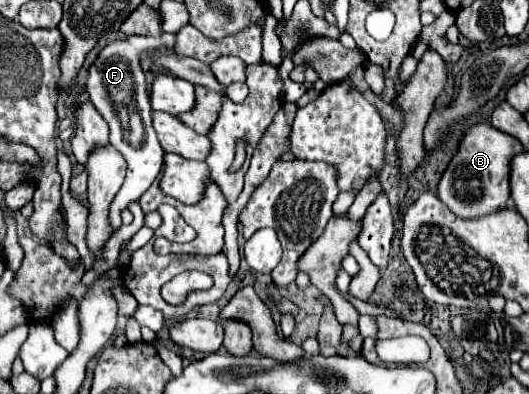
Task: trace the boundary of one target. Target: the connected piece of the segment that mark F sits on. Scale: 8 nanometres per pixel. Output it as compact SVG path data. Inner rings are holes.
M165 33L161 39L143 37L143 35L131 35L131 37L115 39L107 47L101 49L95 63L87 71L85 89L89 93L89 99L95 105L95 109L109 123L111 145L117 151L121 151L125 161L127 161L125 183L121 185L121 189L115 195L111 209L109 209L109 219L111 219L109 223L111 223L113 231L117 231L121 227L121 219L115 219L115 217L121 217L121 211L127 209L127 205L131 201L139 199L153 185L153 181L157 179L161 165L163 165L163 149L161 149L157 135L155 135L155 129L151 125L151 105L149 105L147 81L145 81L145 73L141 69L141 53L149 53L157 45L173 47L173 35ZM133 115L139 115L139 123L141 123L139 137L135 137L135 133L133 133L133 125L131 125Z

